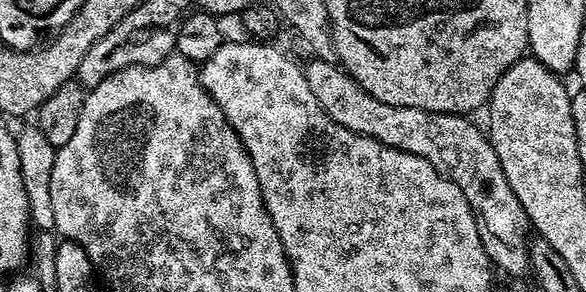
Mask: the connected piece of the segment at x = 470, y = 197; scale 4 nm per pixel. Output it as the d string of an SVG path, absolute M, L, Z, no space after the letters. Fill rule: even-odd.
M314 58L308 61L303 73L309 82L309 90L313 90L313 98L321 102L321 110L325 110L333 122L345 126L345 130L353 130L358 136L368 136L383 145L425 158L465 194L466 202L475 211L481 246L485 246L485 254L492 265L511 276L527 276L532 271L528 252L528 218L484 131L482 133L468 121L468 117L458 113L436 113L378 102L338 63L330 64Z

